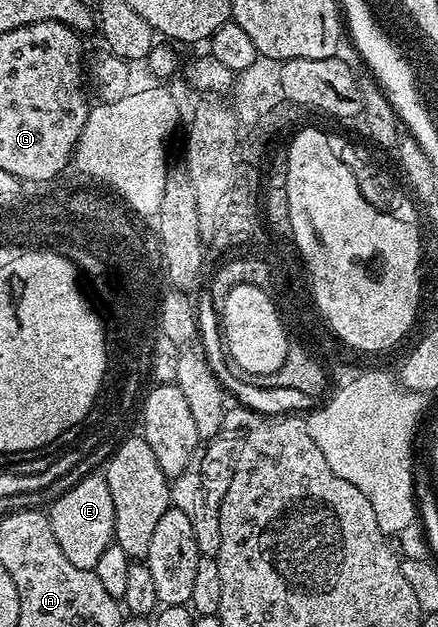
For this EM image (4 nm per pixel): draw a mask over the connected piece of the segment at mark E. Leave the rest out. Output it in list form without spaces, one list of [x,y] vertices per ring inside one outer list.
[[[91,475],[86,477],[72,491],[60,495],[48,509],[52,535],[56,535],[56,543],[60,543],[60,551],[68,558],[72,567],[93,569],[100,555],[114,544],[114,524],[116,515],[112,507],[112,491],[108,491],[105,476]]]

